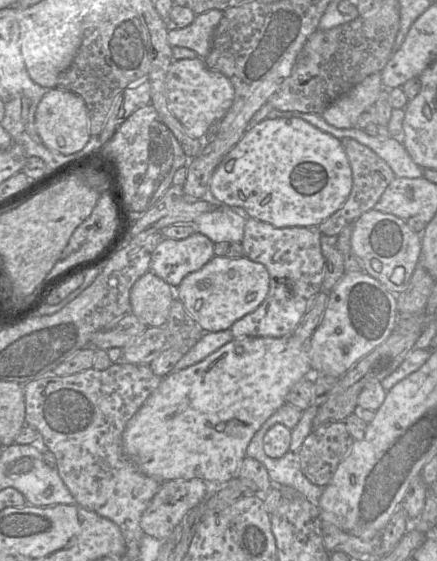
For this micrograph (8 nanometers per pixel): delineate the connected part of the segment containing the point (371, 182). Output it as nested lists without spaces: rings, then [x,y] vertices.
[[[351,138],[340,141],[351,168],[352,188],[342,207],[318,226],[319,231],[326,236],[337,236],[348,224],[354,223],[363,213],[372,210],[389,183],[395,178],[389,165],[370,148]]]

